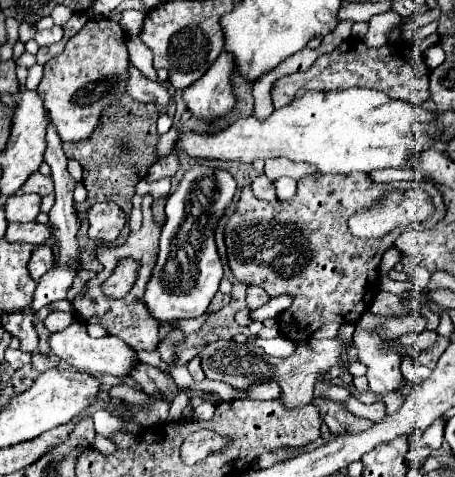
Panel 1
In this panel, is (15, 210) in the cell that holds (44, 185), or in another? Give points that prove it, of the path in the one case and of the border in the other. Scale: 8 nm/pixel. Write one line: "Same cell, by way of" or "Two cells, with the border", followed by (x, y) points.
Two cells, with the border (16, 194), (23, 195), (35, 193), (43, 197)

